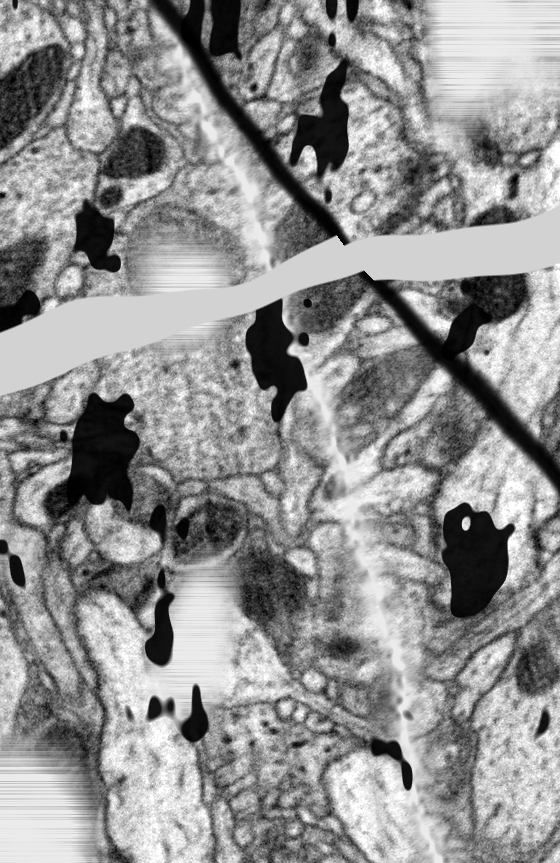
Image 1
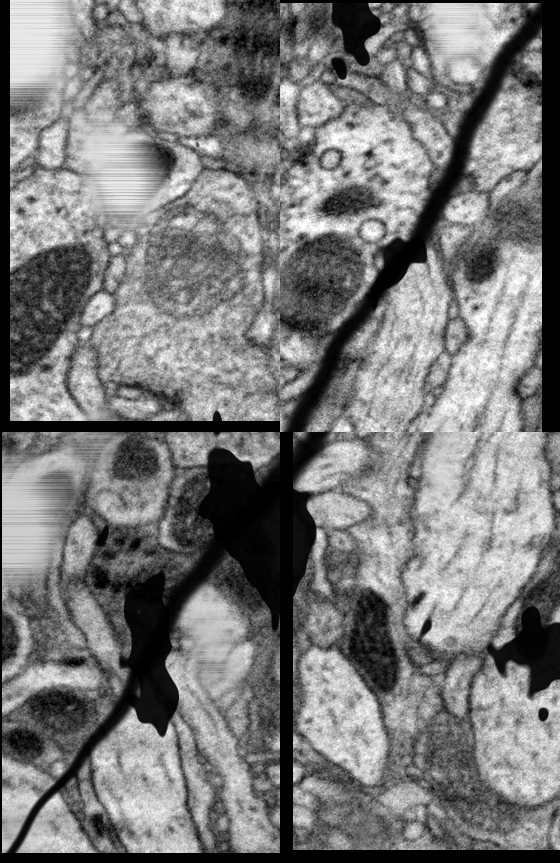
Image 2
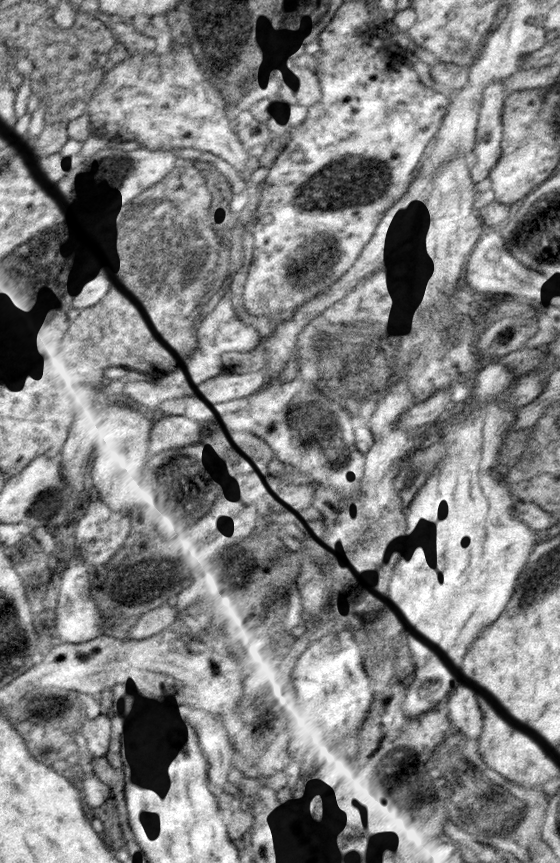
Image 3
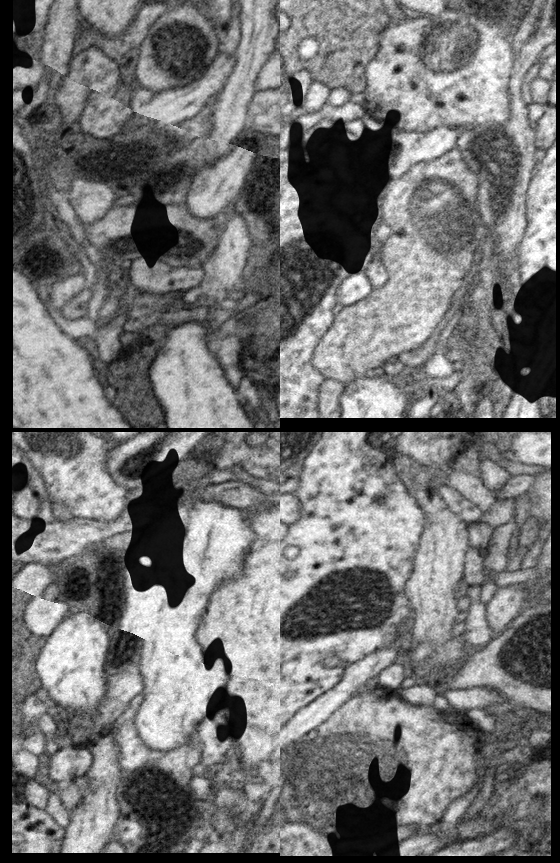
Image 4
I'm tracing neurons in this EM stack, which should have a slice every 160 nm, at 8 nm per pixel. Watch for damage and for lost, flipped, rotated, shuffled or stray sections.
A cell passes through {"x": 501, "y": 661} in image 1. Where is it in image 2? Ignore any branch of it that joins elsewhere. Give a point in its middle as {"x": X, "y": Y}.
{"x": 456, "y": 697}

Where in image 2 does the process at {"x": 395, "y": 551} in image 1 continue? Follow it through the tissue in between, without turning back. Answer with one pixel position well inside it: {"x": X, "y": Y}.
{"x": 333, "y": 510}

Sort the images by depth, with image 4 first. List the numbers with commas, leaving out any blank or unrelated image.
4, 3, 2, 1

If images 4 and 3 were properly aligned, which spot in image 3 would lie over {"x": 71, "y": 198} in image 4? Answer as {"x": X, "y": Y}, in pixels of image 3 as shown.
{"x": 60, "y": 628}

